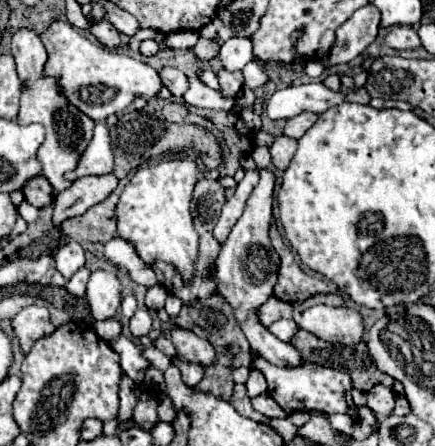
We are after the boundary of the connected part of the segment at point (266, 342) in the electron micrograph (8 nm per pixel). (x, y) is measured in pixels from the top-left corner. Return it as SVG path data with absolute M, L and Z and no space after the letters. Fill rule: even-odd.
M258 168L258 172L260 172L260 182L254 188L254 192L250 194L244 214L234 224L226 244L222 244L222 252L216 260L214 280L218 282L218 294L222 294L234 306L238 324L242 326L244 336L250 342L250 348L254 350L254 354L258 354L258 356L266 358L268 362L282 366L282 368L284 366L298 366L300 364L298 350L294 350L294 346L290 346L288 342L274 338L268 332L268 328L264 328L254 316L254 310L272 296L272 288L276 284L278 264L280 264L278 254L274 252L270 238L268 238L268 226L272 222L272 204L274 204L272 194L274 194L276 176L268 168Z

